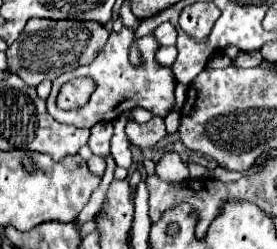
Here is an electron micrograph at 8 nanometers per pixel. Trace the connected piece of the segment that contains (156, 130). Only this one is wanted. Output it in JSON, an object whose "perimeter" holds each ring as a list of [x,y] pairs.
{"perimeter":[[[152,117],[148,123],[140,125],[136,121],[128,121],[126,135],[130,143],[138,149],[152,149],[162,137],[166,137],[166,127],[162,117]]]}

